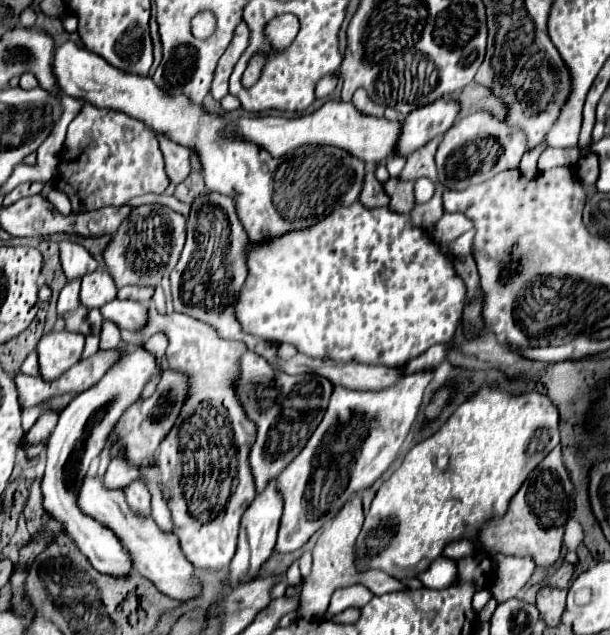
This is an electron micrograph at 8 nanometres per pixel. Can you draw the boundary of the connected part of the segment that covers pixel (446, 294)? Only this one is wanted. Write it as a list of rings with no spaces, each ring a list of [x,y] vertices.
[[[360,200],[352,202],[350,206],[336,208],[336,212],[330,212],[324,220],[316,222],[312,228],[304,228],[302,232],[288,232],[284,236],[278,236],[276,240],[264,240],[264,244],[248,242],[248,280],[244,282],[244,288],[240,290],[240,296],[234,304],[234,316],[244,328],[244,332],[258,336],[268,342],[278,342],[278,344],[292,344],[298,348],[298,352],[312,356],[312,358],[330,358],[330,360],[340,360],[340,362],[360,362],[360,364],[384,364],[384,366],[404,366],[412,358],[420,356],[424,350],[428,350],[434,344],[440,342],[450,342],[456,334],[464,300],[466,300],[466,288],[464,280],[460,280],[456,268],[454,268],[454,258],[446,256],[424,228],[418,228],[412,224],[410,214],[400,214],[396,210],[390,210],[390,206],[382,208],[366,208]]]

